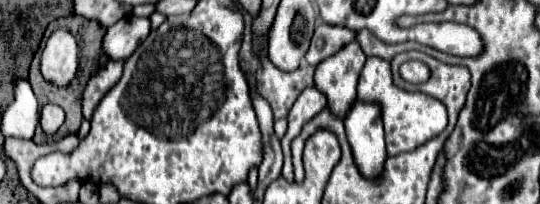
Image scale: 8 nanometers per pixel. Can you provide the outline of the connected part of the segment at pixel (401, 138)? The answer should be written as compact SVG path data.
M372 56L366 60L366 66L364 66L364 70L360 74L360 82L358 82L358 98L360 100L374 100L382 106L386 148L388 148L390 156L414 150L416 146L438 136L448 124L446 106L442 102L438 102L436 98L432 98L424 92L408 92L408 90L398 88L392 82L390 62L384 58L378 58L378 56Z

